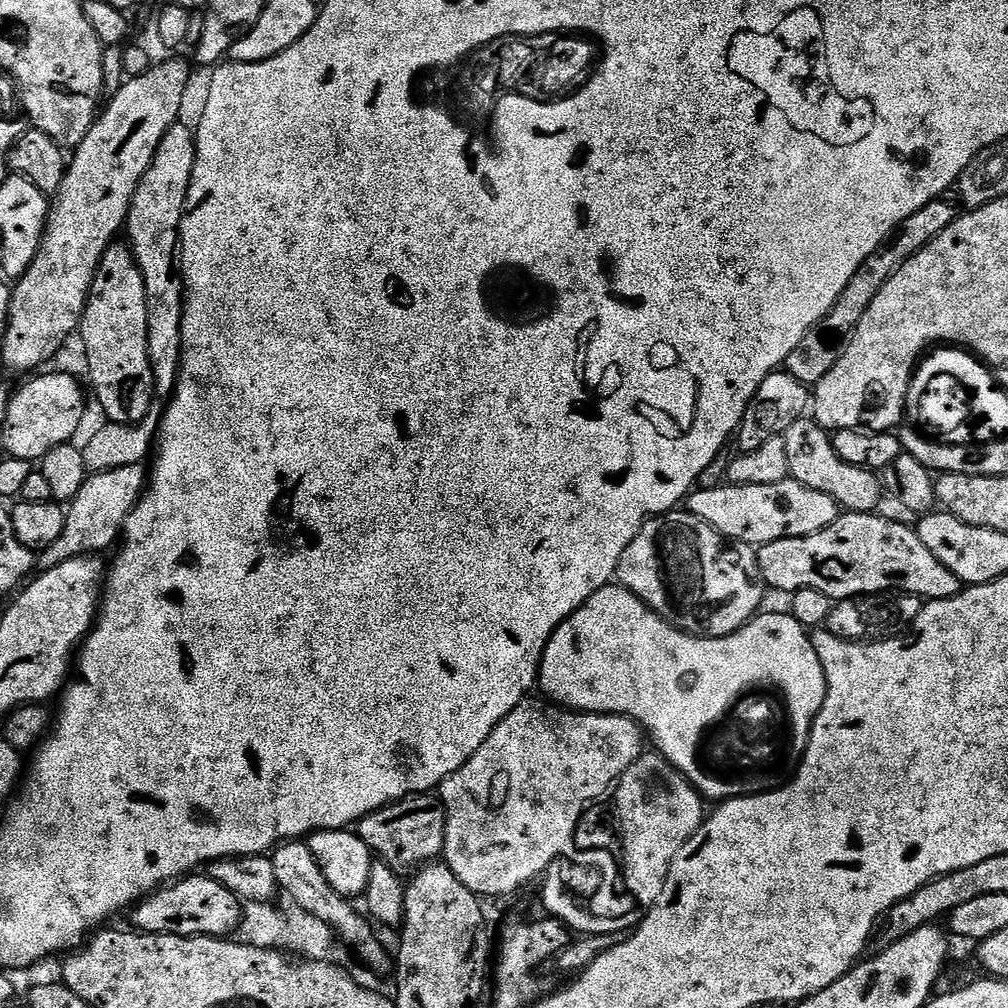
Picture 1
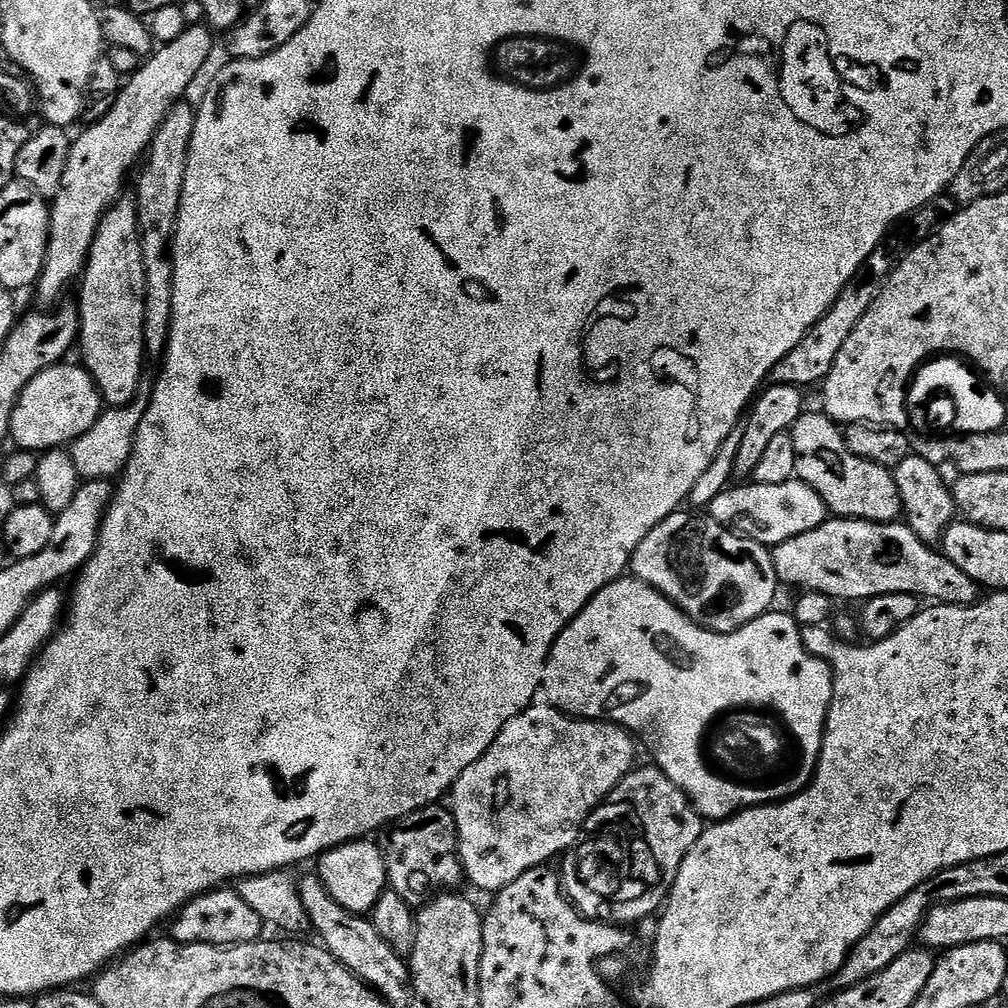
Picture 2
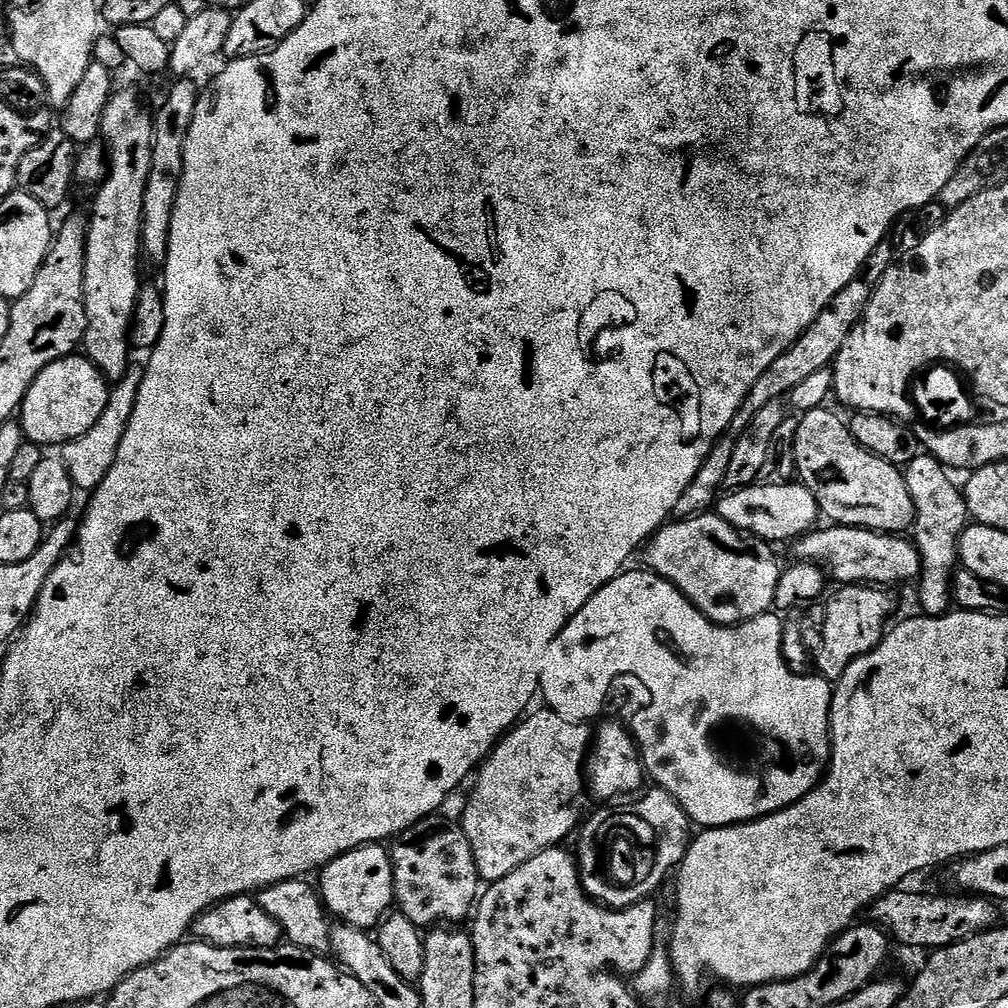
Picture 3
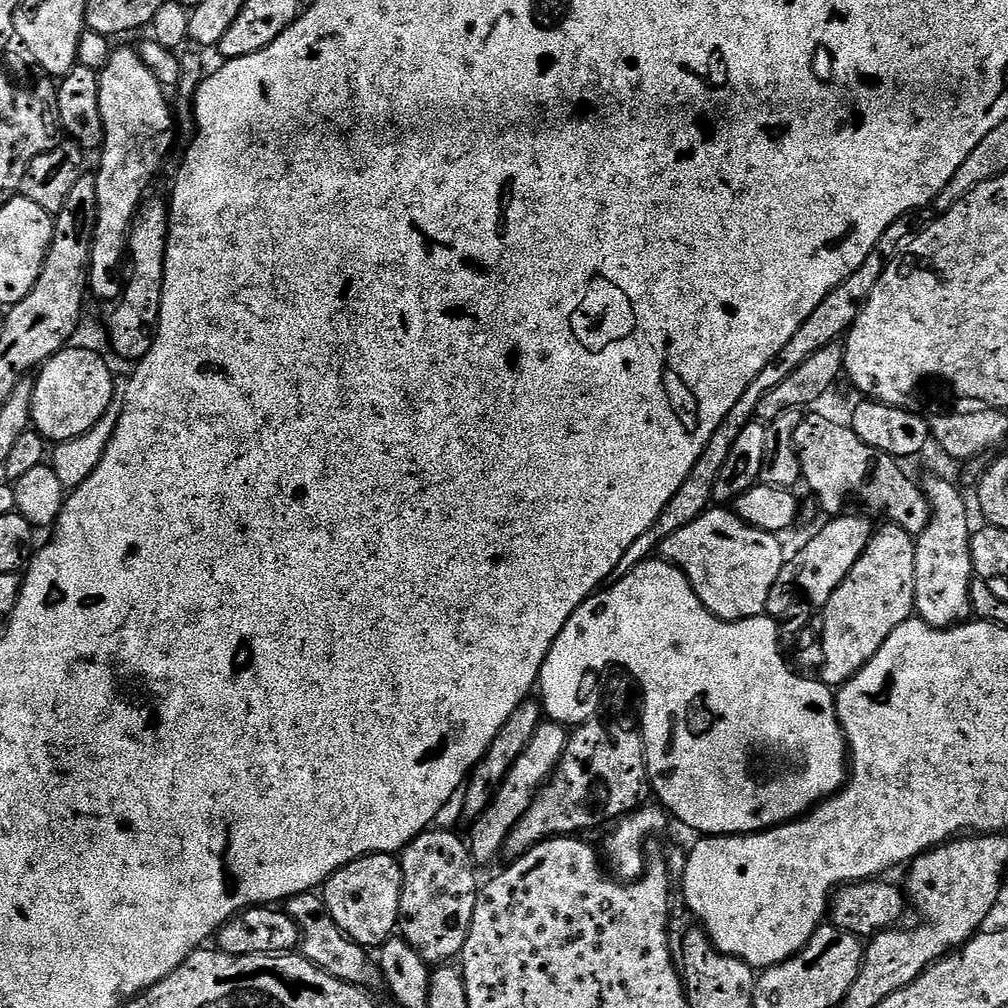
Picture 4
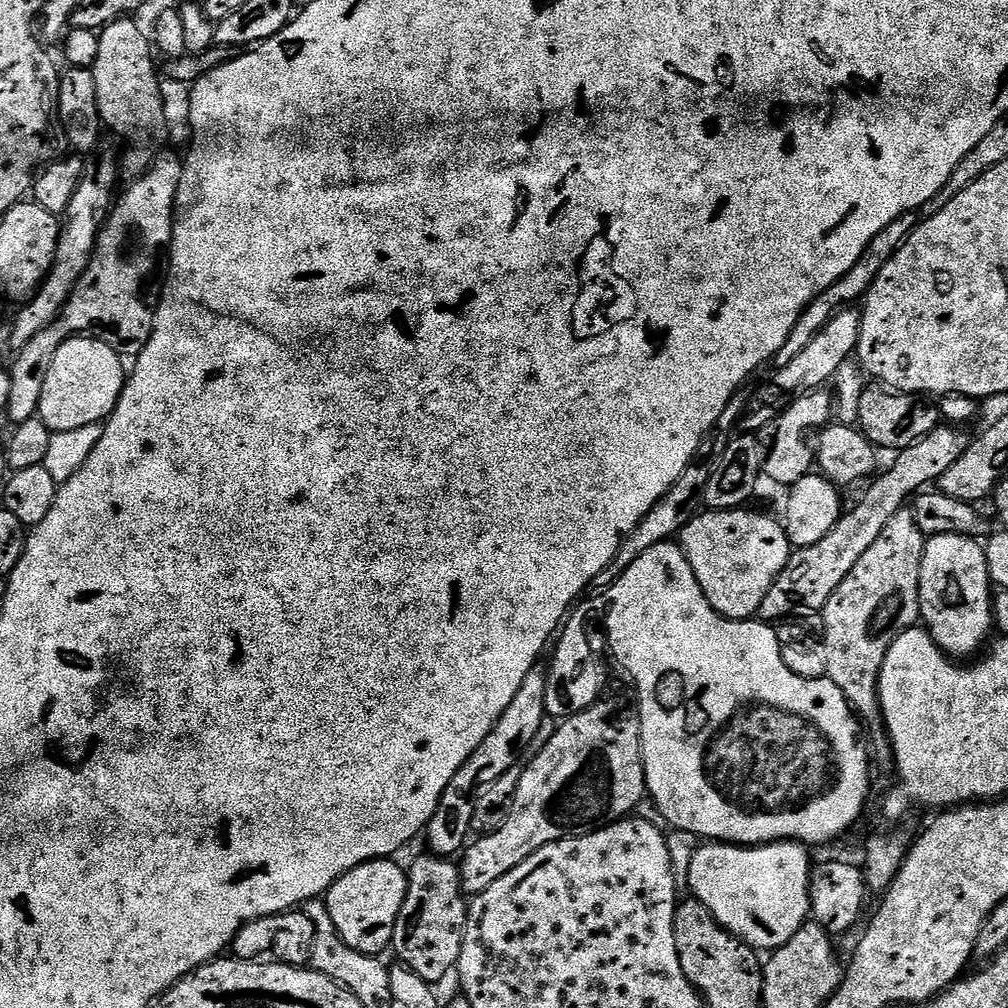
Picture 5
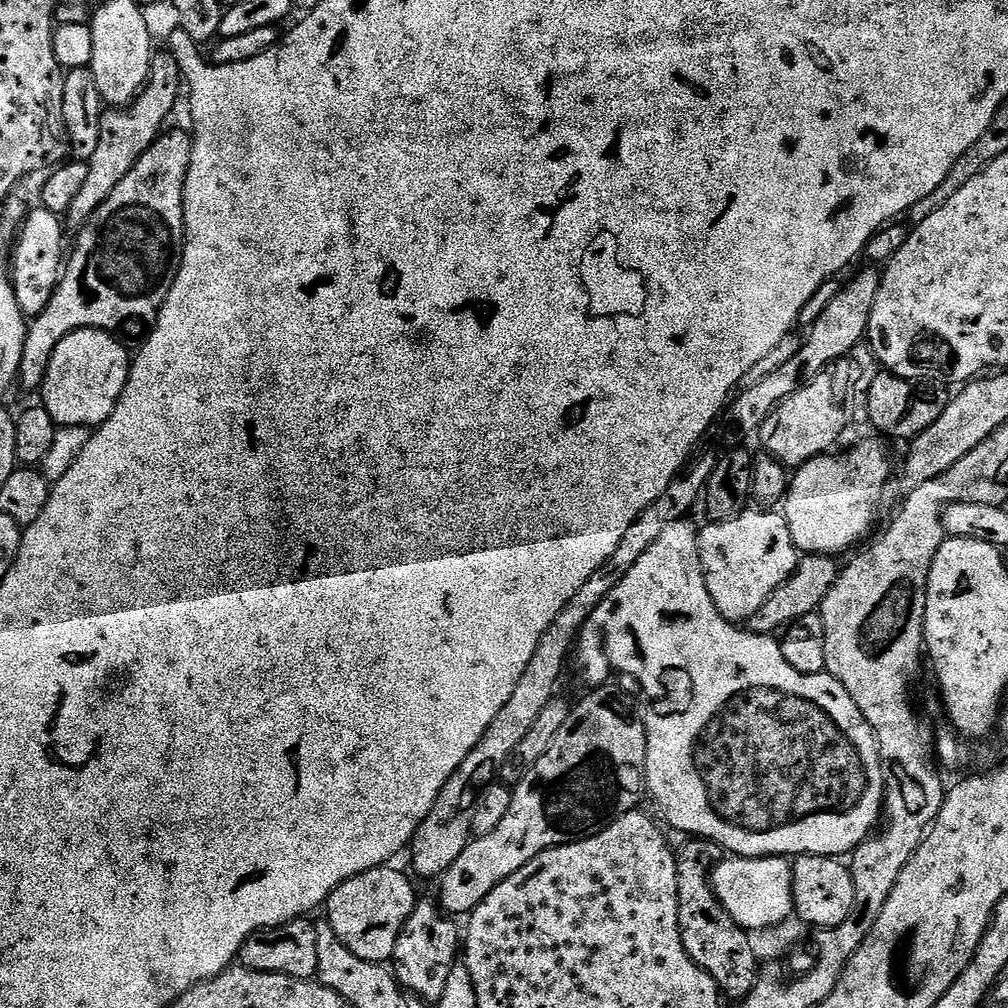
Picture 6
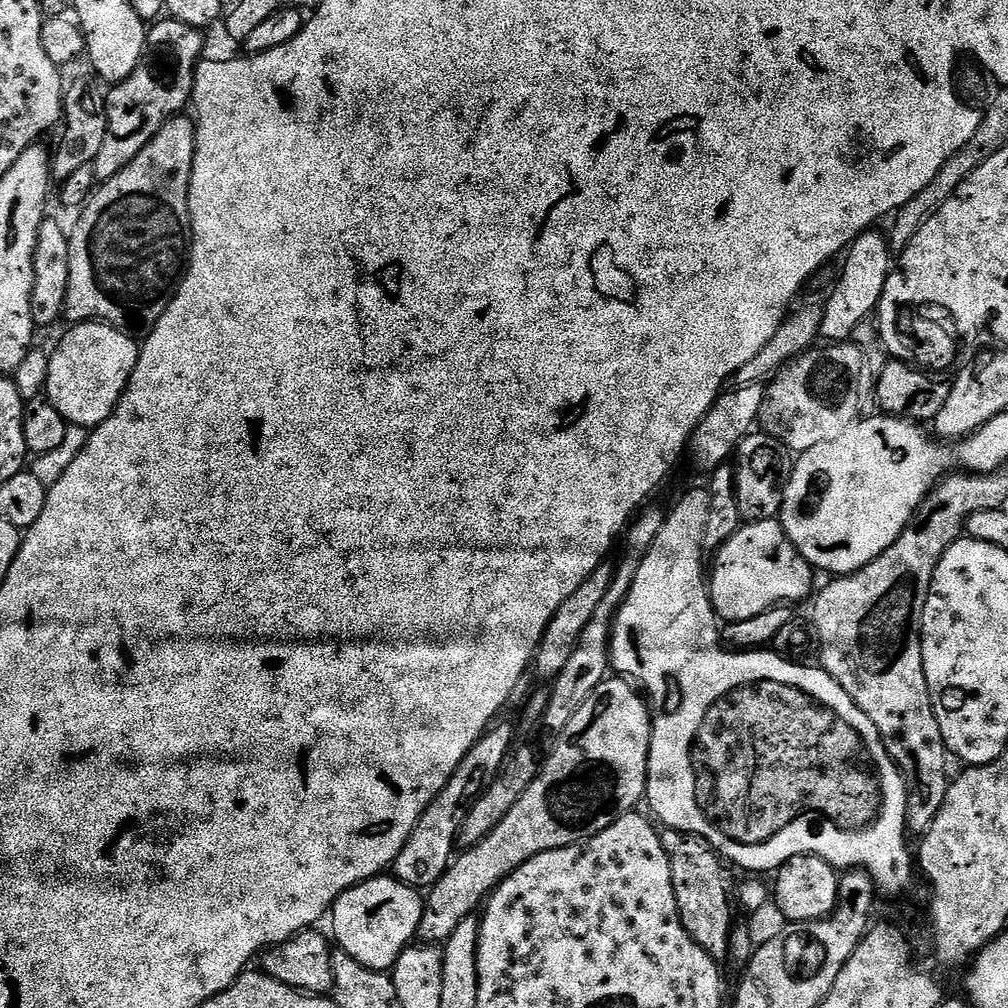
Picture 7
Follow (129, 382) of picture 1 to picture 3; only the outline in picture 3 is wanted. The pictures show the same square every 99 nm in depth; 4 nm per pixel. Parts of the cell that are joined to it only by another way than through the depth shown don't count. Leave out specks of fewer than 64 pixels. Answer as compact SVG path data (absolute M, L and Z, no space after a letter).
M130 89L113 91L102 114L100 136L108 139L106 171L95 189L92 212L88 216L86 238L86 274L84 301L88 329L82 345L83 355L96 365L104 379L120 380L128 369L132 319L136 299L142 287L140 235L144 229L142 202L146 198L146 182L150 178L150 162L154 158L154 116L140 108L140 96Z

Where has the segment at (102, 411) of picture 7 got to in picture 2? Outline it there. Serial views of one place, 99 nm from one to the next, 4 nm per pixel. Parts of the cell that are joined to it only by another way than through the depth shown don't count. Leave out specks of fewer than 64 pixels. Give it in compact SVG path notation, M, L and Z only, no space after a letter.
M61 362L53 368L42 370L22 390L12 415L11 439L15 447L37 454L53 448L64 448L77 440L99 418L102 411L102 397L92 381L87 368L79 363Z

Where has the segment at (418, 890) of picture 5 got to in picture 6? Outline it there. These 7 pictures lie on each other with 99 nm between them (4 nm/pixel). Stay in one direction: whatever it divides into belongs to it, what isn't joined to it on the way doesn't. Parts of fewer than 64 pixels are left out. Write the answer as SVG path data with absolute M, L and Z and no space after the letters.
M421 899L417 903L398 934L392 955L399 972L398 979L409 993L420 995L429 1002L439 1002L442 998L450 970L457 964L462 952L462 928L456 924L459 923L435 899Z

